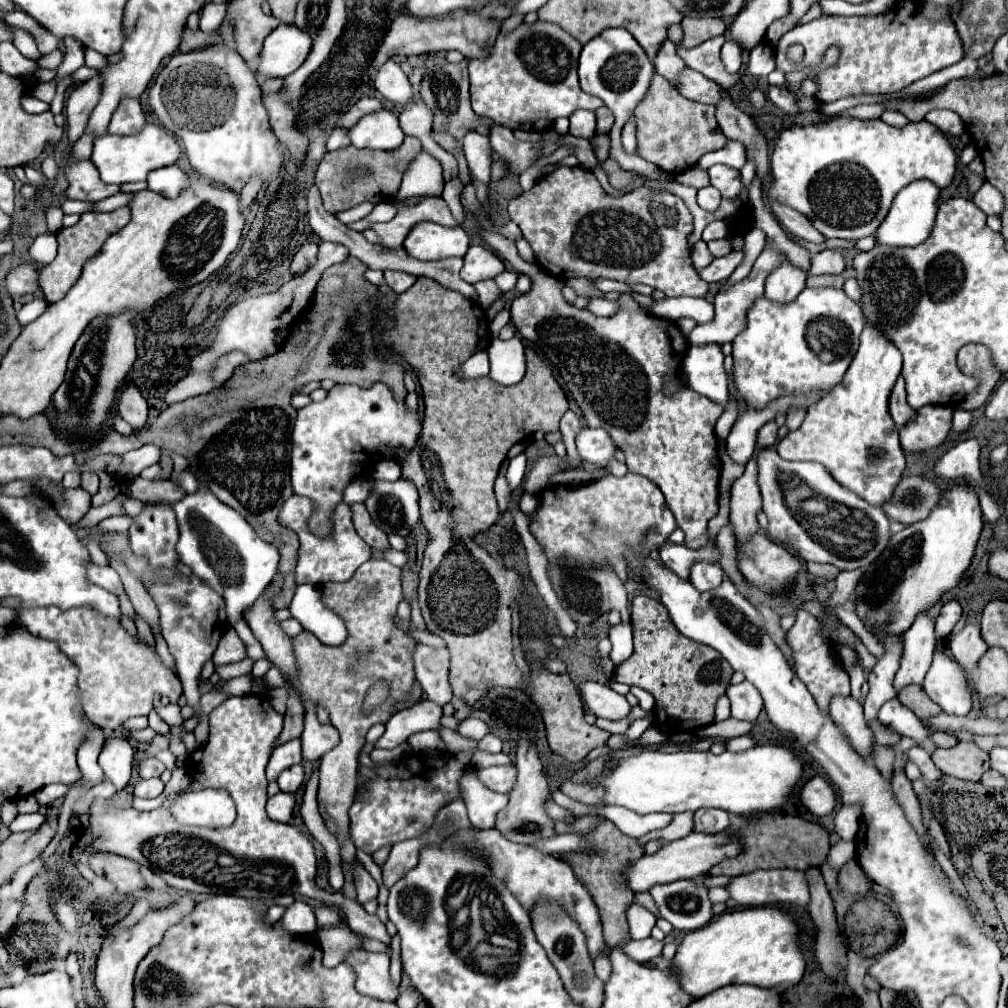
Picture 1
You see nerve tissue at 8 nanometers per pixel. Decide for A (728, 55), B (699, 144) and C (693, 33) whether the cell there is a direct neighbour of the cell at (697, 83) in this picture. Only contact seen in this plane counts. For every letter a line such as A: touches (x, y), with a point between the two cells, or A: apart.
A: apart
B: touches (694, 100)
C: apart

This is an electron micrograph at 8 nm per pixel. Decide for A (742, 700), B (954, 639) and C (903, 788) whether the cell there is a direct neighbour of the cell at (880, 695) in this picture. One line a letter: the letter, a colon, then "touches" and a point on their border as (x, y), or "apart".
A: apart
B: apart
C: apart

